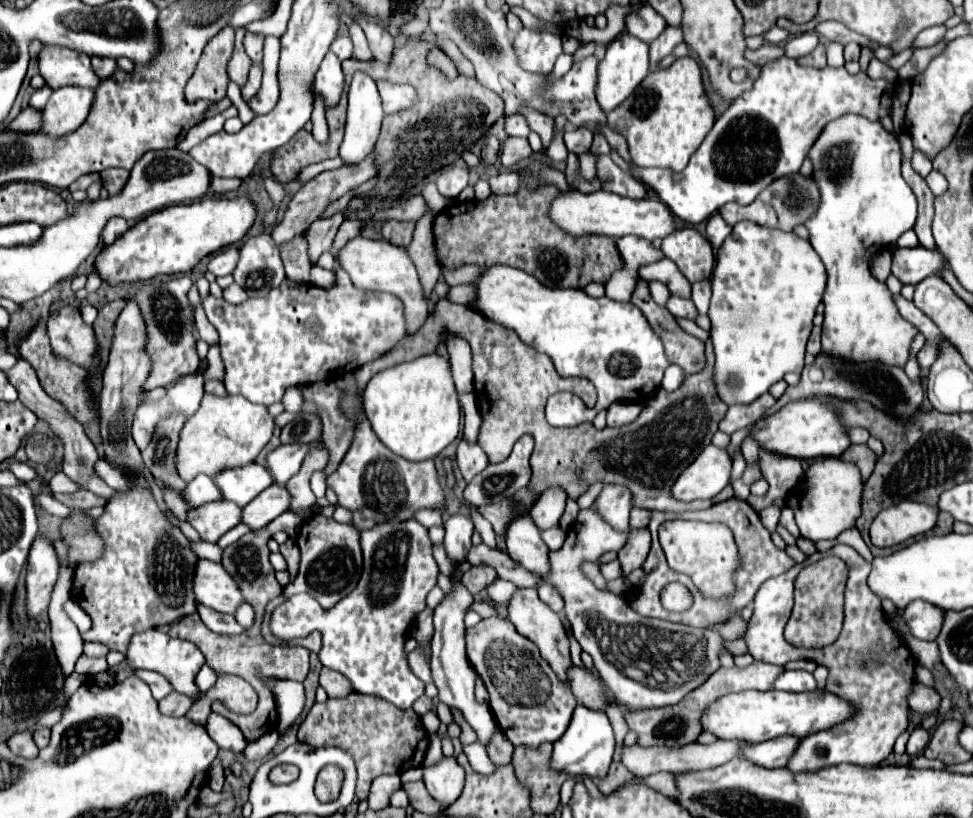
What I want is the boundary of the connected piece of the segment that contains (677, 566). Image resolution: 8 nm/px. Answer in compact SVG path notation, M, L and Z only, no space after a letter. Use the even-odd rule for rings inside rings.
M670 520L660 526L660 544L664 548L668 566L674 572L682 572L692 578L694 586L700 590L704 598L722 600L734 594L734 572L738 570L738 544L724 524L708 524L708 522L686 522L686 520Z

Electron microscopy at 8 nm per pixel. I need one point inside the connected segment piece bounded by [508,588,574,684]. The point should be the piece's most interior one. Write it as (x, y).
(532, 618)

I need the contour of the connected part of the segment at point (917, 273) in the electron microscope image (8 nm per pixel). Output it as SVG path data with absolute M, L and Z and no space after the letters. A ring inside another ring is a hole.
M922 246L898 248L892 256L892 274L902 284L918 284L924 278L938 274L942 268L948 268L946 256Z

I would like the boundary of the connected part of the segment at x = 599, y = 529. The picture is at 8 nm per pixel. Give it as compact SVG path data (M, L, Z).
M594 506L580 510L564 546L550 552L552 570L546 582L554 584L562 594L566 602L564 612L572 624L574 638L582 650L594 658L594 670L614 698L628 710L664 708L678 704L678 700L694 688L700 688L706 678L718 670L722 636L710 628L692 628L660 618L638 616L638 612L634 612L622 596L602 592L592 584L592 580L582 572L582 564L600 564L600 556L610 550L620 550L630 532L630 526L624 532L610 528L610 524L598 516Z

